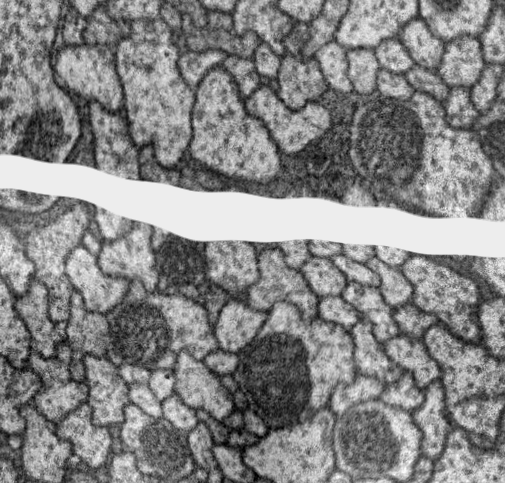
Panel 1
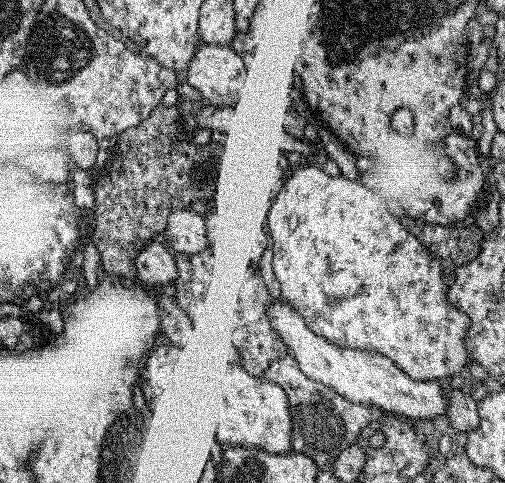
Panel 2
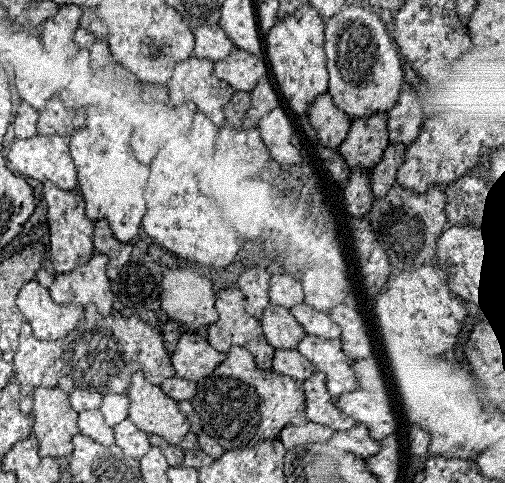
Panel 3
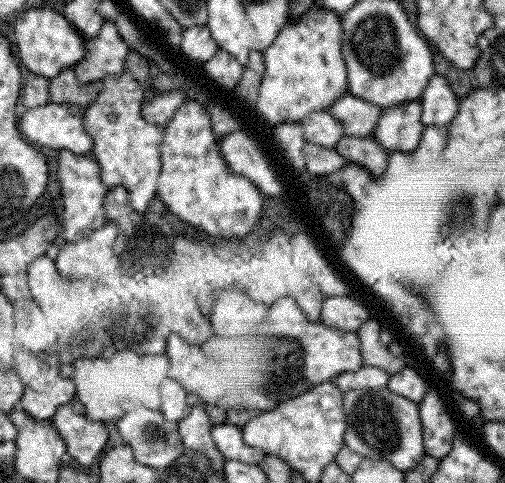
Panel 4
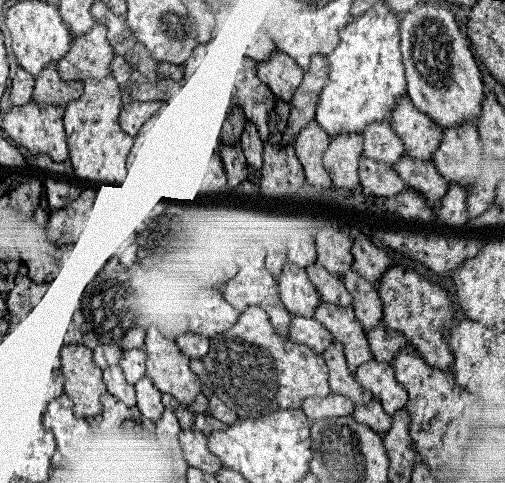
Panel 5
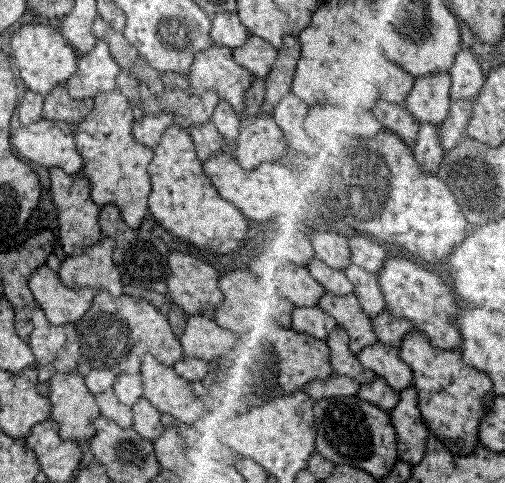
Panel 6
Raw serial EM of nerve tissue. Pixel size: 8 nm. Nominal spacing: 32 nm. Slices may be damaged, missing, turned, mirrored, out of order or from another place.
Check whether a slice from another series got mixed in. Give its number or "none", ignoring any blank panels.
2

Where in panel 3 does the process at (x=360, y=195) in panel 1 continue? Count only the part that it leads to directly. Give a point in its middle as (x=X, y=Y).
(x=323, y=290)

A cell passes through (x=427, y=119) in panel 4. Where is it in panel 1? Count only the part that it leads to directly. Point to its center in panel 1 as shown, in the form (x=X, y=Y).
(x=499, y=38)

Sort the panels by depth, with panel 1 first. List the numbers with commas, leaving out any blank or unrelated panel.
1, 3, 5, 6, 4

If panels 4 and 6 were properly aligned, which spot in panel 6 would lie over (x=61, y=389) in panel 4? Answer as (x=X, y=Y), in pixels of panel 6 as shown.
(x=38, y=408)

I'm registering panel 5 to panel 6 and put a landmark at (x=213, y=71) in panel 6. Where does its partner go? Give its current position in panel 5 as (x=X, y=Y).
(x=238, y=88)

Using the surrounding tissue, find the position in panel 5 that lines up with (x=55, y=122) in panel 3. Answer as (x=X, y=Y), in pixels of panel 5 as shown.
(x=49, y=87)

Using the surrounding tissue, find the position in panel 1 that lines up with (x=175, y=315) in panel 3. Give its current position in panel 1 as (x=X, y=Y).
(x=218, y=287)

